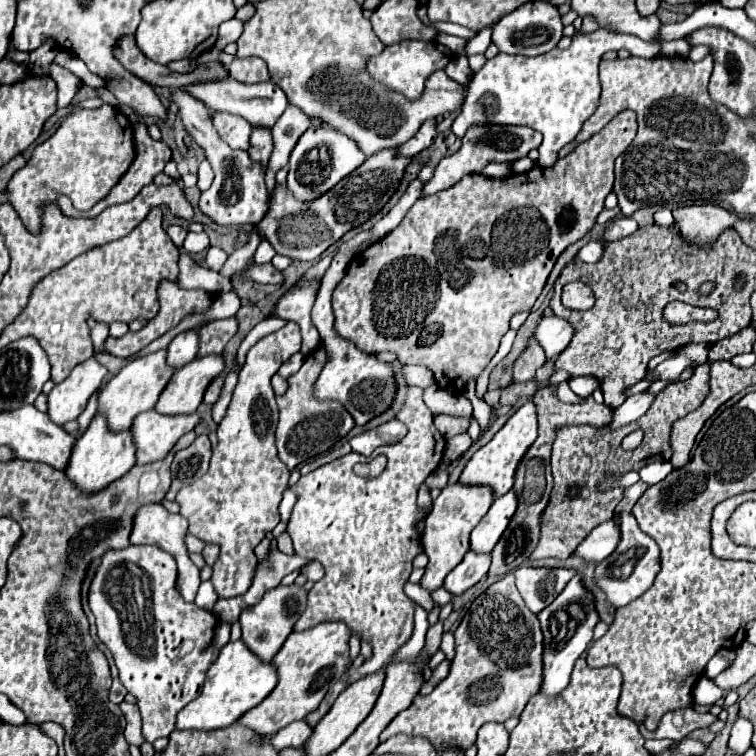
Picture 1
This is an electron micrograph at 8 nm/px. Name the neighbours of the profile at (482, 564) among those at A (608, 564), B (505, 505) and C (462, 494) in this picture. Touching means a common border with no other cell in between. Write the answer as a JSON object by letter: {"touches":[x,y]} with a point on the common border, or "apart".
{"A":"apart","B":{"touches":[479,552]},"C":{"touches":[455,567]}}

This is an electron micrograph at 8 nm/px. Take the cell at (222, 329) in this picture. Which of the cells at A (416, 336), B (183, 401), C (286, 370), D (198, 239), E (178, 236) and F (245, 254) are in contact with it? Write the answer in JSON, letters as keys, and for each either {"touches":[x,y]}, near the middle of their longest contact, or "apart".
{"A":"apart","B":{"touches":[209,354]},"C":"apart","D":"apart","E":"apart","F":"apart"}

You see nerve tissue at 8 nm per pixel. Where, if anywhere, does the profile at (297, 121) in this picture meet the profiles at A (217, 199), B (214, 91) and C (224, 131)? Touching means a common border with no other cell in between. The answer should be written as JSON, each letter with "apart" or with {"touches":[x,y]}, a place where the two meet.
{"A":{"touches":[265,184]},"B":{"touches":[279,117]},"C":"apart"}

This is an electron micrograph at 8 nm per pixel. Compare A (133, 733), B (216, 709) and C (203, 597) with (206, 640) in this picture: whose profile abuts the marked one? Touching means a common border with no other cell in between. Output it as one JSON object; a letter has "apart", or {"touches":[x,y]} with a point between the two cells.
{"A":{"touches":[142,722]},"B":{"touches":[200,692]},"C":{"touches":[201,607]}}

